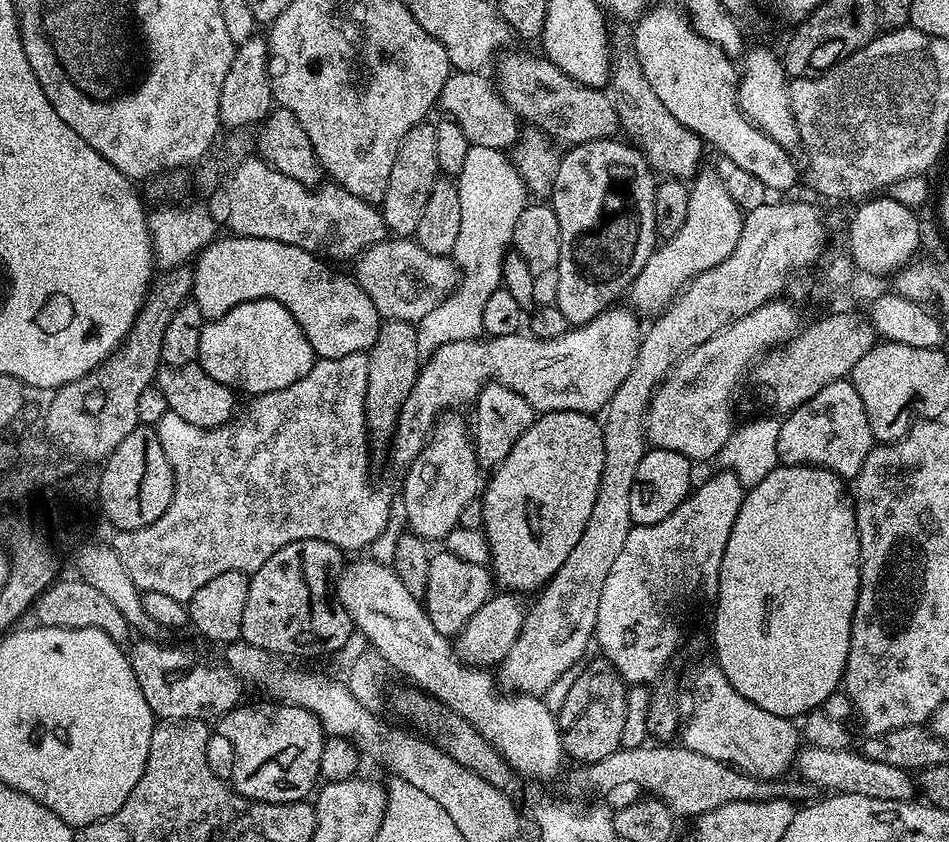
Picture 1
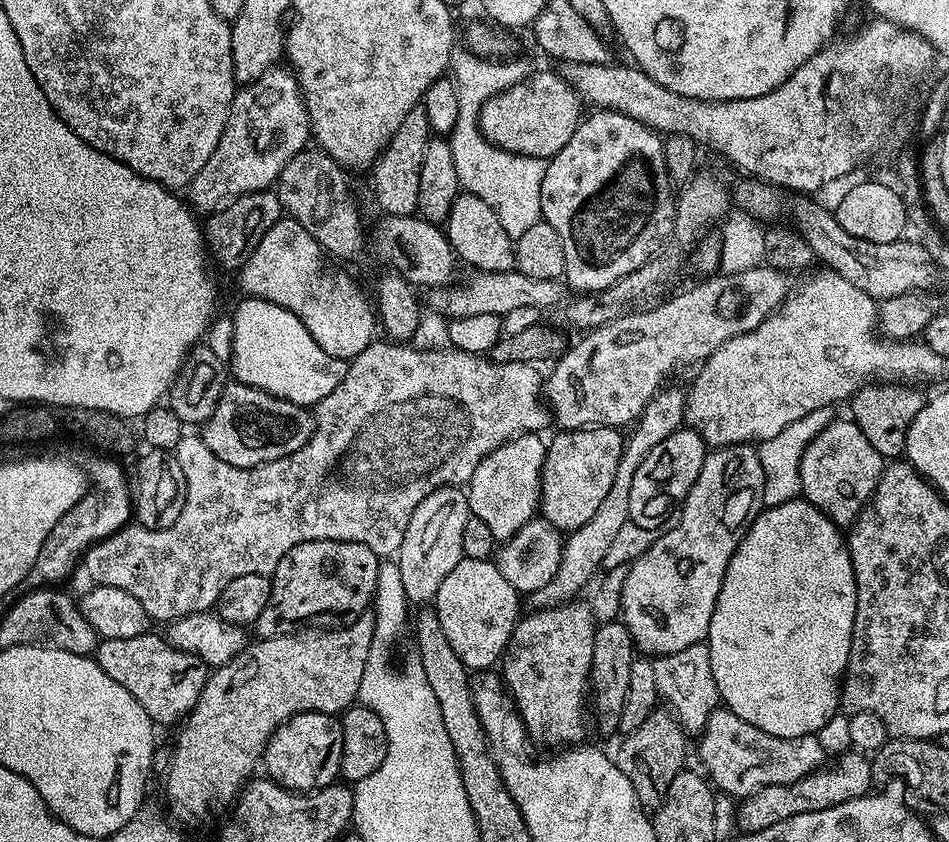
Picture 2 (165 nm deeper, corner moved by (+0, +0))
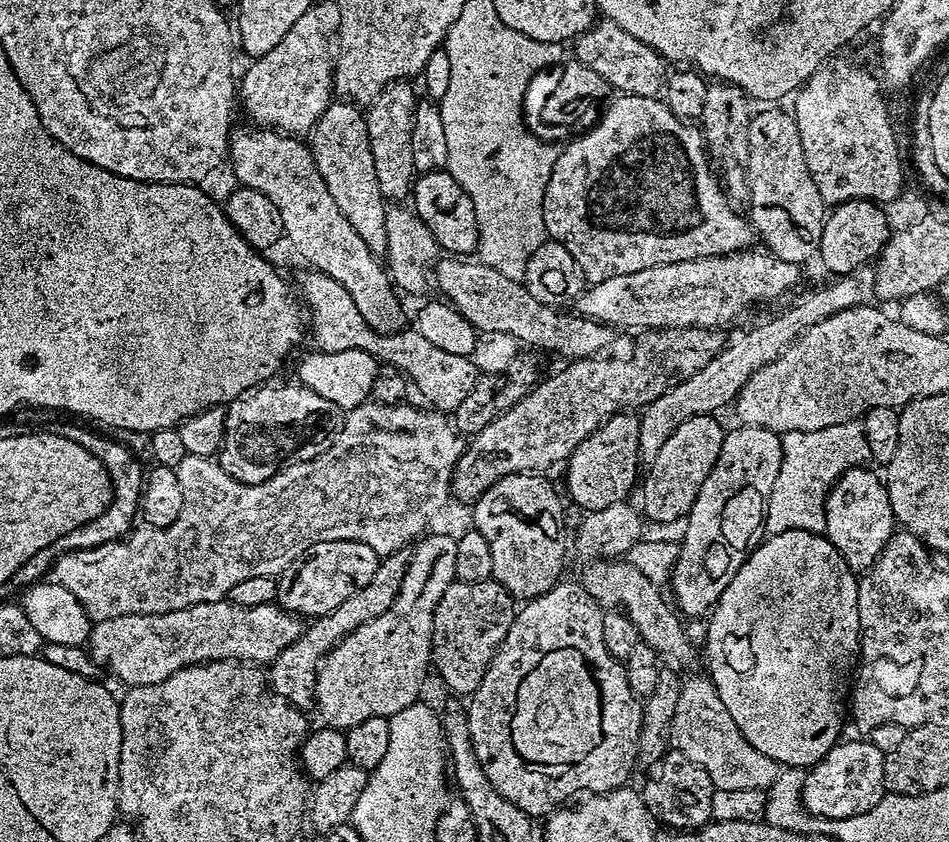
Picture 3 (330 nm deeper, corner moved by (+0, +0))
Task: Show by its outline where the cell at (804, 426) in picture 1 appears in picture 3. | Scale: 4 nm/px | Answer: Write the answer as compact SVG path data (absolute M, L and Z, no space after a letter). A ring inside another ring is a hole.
M857 466L846 469L832 483L824 502L824 530L829 542L842 554L853 572L862 574L871 568L882 546L892 536L894 517L885 481L868 469Z

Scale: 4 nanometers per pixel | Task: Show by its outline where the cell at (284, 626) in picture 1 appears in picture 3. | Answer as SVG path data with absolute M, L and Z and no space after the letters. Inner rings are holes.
M335 540L334 542L318 542L310 546L302 559L295 565L291 573L292 585L288 593L283 593L282 604L290 612L302 618L315 618L330 614L330 610L338 610L346 598L358 594L362 586L370 583L374 578L374 570L378 570L381 561L380 555L366 546L366 542L357 540Z

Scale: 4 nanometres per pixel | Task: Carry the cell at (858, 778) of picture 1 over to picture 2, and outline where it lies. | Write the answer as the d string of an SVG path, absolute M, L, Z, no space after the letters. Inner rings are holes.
M720 706L710 714L699 735L698 752L713 785L733 798L743 798L766 786L789 785L818 772L825 764L826 752L820 738L777 738L758 726L750 726L729 708Z

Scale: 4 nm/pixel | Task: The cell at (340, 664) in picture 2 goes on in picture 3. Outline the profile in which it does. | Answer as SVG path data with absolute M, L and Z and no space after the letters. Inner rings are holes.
M404 550L391 552L390 555L383 557L378 570L374 570L374 578L370 578L367 586L362 586L358 594L346 598L346 602L342 602L338 610L330 610L330 614L315 617L311 623L313 625L309 629L307 627L290 646L286 646L282 654L278 654L278 658L270 665L270 683L280 696L286 697L291 704L301 710L308 710L311 704L313 707L317 703L316 679L320 677L320 665L324 663L328 653L350 633L358 630L366 622L386 614L386 610L394 606L394 598L398 598L402 578L406 578L408 557L409 553Z

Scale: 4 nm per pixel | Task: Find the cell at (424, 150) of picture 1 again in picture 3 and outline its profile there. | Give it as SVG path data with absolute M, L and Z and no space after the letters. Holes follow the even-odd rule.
M395 80L388 84L366 108L368 137L370 138L370 154L374 154L374 171L378 174L378 186L382 190L385 201L404 202L409 199L413 183L418 175L414 166L414 153L410 147L410 134L414 130L414 114L418 103L418 92L411 88L408 80Z

